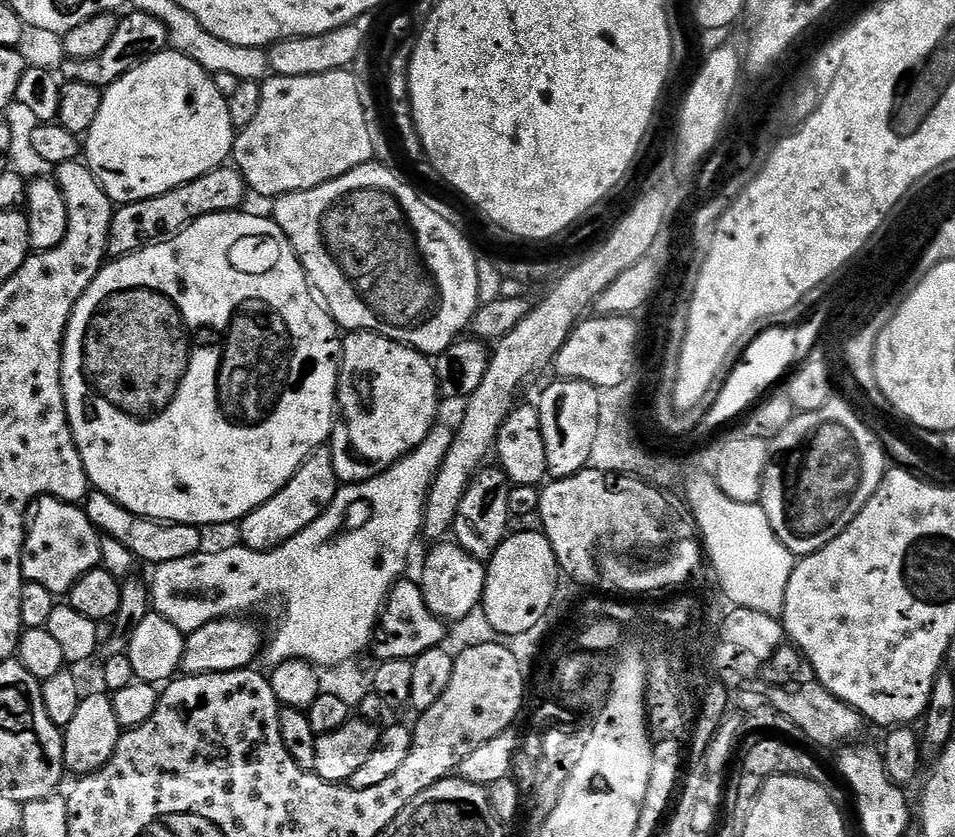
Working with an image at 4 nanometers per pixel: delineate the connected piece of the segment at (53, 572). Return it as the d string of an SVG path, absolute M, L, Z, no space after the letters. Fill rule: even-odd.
M56 496L39 497L31 505L26 520L24 552L20 555L25 581L46 586L53 596L63 597L90 569L101 567L100 538L101 533L90 522L83 507L68 504Z

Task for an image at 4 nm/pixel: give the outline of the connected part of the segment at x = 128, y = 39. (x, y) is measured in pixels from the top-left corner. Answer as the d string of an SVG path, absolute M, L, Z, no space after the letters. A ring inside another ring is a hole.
M137 10L130 12L129 16L119 17L118 30L114 30L114 38L110 38L110 43L106 46L106 50L102 50L102 54L85 60L65 59L63 61L62 76L65 81L77 80L103 90L130 70L134 70L134 66L154 58L154 54L163 52L169 47L167 26L162 21Z

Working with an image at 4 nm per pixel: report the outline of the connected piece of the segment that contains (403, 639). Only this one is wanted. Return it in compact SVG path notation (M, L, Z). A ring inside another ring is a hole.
M404 578L388 594L384 602L384 611L376 622L376 630L370 645L370 652L377 657L377 661L410 660L431 648L441 647L445 643L445 621L439 620L426 606L424 595L420 593L419 583L415 579Z

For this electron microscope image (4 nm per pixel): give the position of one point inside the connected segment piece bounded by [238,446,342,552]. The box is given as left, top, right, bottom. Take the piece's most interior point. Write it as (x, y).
(307, 495)

